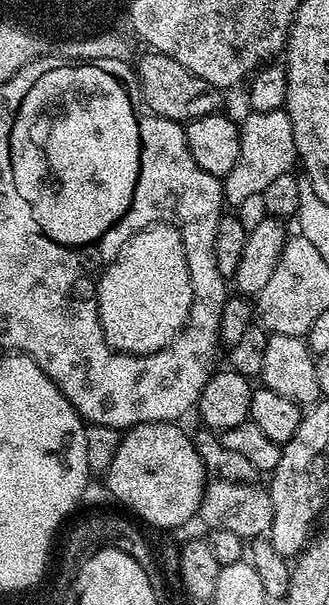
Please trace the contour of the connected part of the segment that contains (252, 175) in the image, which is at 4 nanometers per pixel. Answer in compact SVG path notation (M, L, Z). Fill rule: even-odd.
M252 111L245 119L239 120L240 148L238 161L234 169L222 180L224 201L229 208L238 209L246 197L263 195L266 185L272 184L278 177L289 174L298 163L296 146L294 145L294 125L290 125L288 112Z

